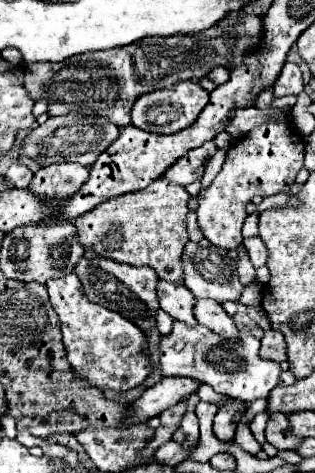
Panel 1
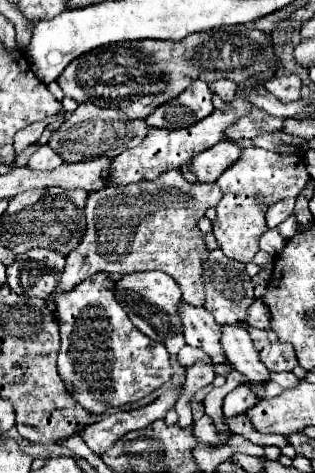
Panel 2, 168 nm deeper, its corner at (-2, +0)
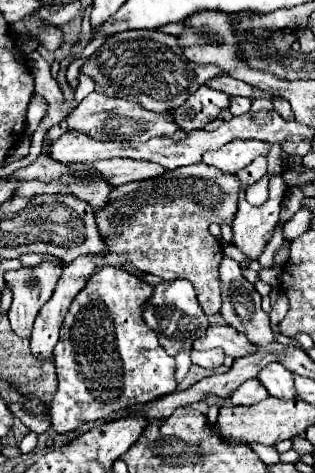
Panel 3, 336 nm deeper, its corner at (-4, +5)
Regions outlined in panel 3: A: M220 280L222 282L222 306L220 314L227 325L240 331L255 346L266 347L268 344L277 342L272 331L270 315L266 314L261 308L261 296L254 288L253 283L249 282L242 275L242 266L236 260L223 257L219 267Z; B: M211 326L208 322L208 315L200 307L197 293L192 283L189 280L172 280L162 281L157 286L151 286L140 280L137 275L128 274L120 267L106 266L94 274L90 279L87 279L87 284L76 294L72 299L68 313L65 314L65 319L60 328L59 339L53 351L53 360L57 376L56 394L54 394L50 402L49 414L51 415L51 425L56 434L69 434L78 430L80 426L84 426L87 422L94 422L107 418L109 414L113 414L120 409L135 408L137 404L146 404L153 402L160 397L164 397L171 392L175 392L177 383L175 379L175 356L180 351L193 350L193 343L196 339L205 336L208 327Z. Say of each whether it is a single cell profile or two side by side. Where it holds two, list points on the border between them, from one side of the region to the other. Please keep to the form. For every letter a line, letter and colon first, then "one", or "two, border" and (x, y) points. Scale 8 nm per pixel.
A: one
B: two, border (154, 286), (142, 310), (143, 321), (155, 333), (160, 345), (174, 357)

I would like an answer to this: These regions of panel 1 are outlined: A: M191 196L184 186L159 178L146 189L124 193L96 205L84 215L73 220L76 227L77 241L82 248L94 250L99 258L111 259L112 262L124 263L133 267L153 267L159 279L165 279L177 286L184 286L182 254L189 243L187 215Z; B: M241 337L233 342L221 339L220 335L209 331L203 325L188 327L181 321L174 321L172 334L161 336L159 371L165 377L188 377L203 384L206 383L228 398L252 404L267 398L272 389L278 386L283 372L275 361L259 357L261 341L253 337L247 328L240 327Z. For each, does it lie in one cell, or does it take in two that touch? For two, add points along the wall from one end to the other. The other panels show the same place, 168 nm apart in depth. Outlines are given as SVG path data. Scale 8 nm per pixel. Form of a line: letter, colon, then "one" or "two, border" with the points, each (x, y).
A: one
B: one

